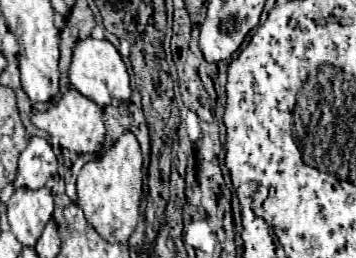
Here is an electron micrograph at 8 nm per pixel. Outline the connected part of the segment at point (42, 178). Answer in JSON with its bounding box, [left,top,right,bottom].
[16,137,58,189]

